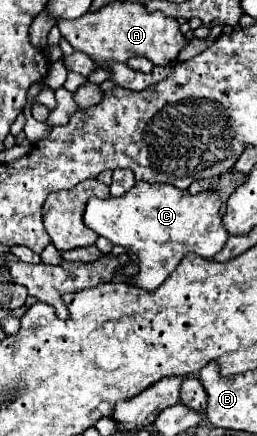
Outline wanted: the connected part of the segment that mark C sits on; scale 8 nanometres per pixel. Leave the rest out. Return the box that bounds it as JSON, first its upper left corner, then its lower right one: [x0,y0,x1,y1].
[85,182,229,290]

